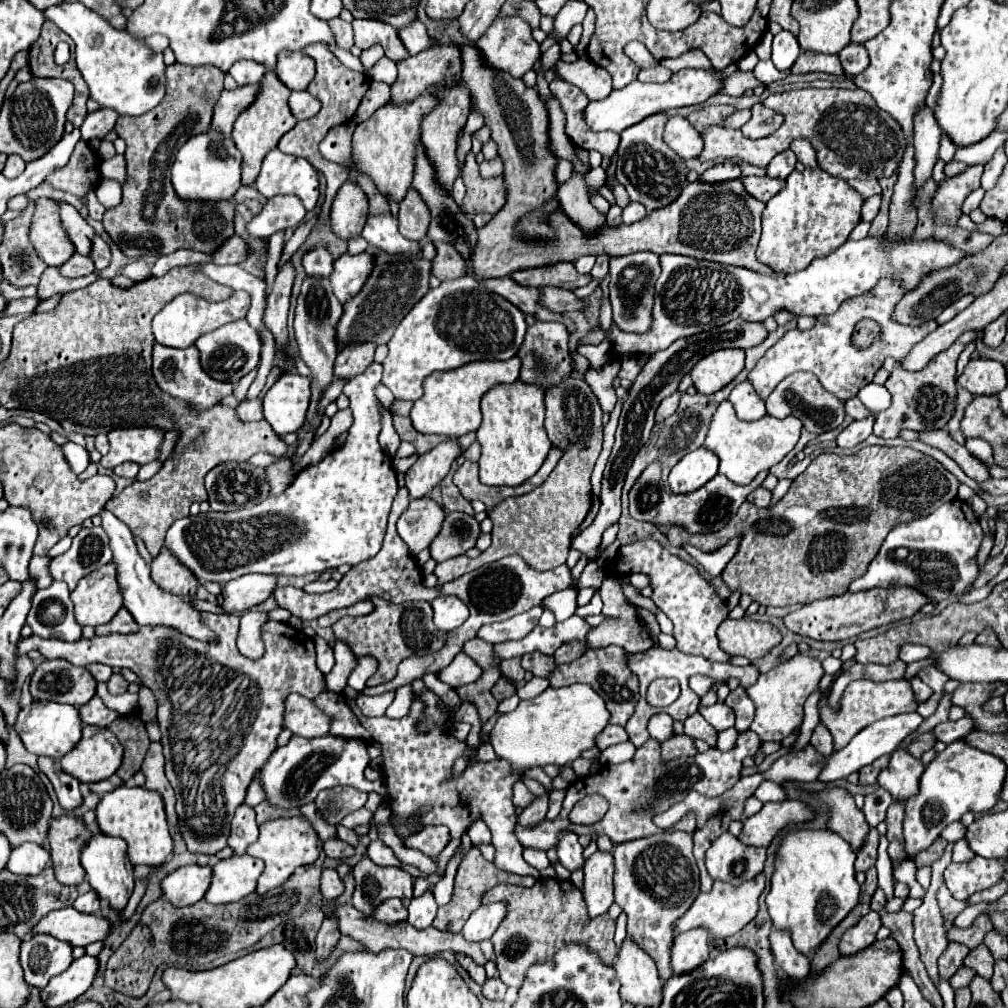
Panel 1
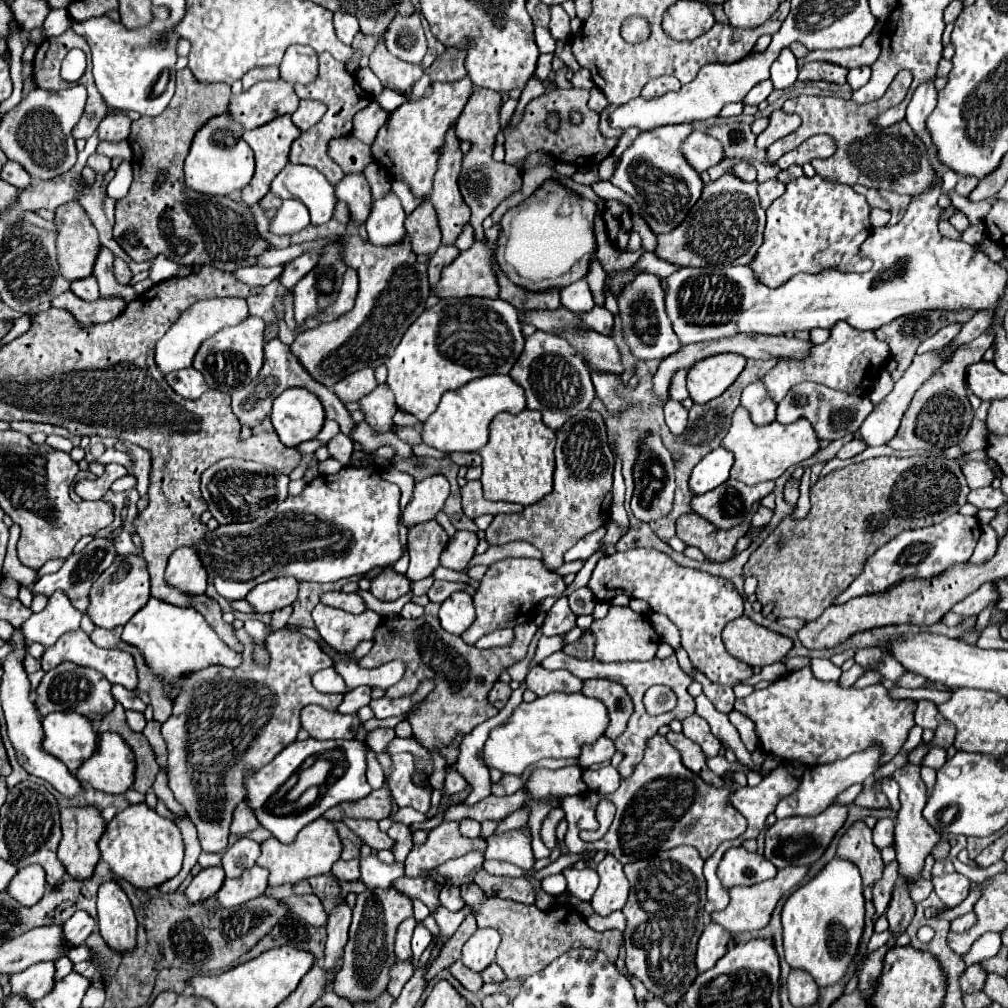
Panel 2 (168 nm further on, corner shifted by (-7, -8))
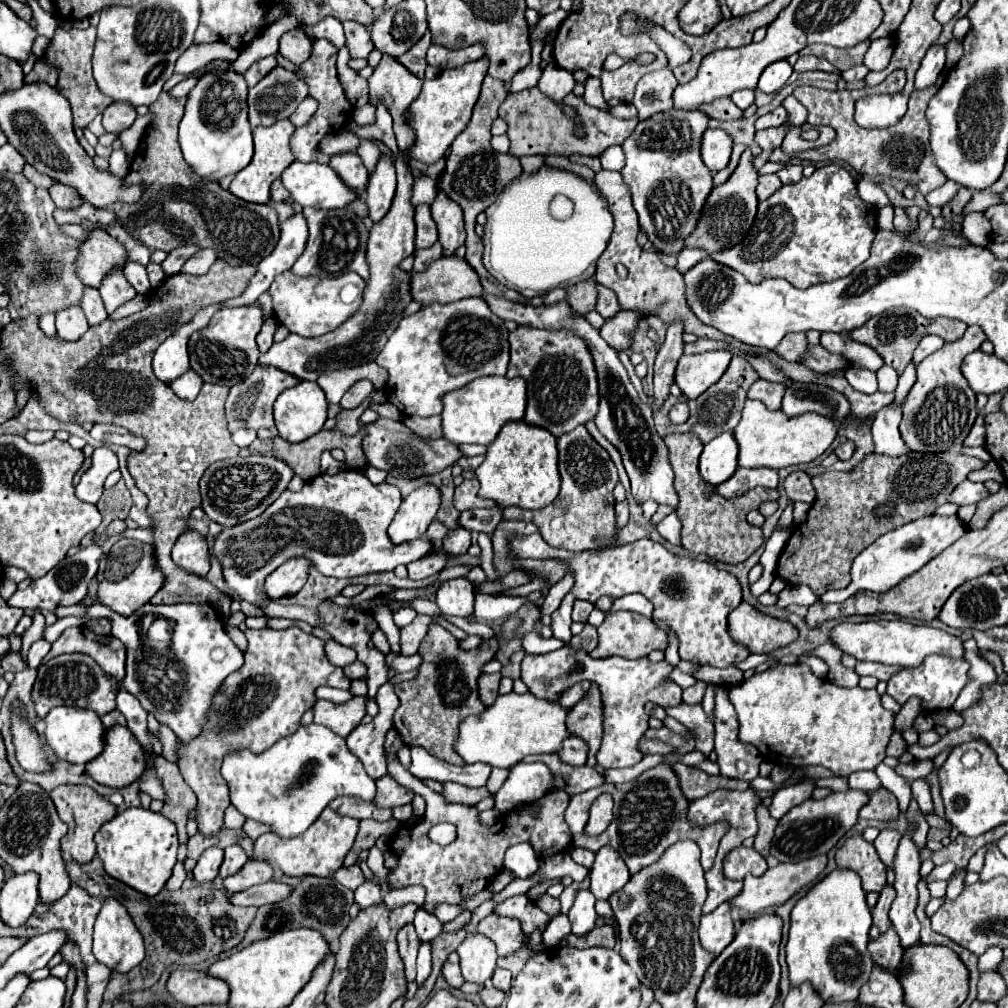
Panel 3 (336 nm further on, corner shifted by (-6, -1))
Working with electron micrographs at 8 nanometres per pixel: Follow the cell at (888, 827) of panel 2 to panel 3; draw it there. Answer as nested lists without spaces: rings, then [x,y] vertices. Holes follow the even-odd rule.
[[[884,828],[880,830],[878,838],[874,840],[874,846],[876,846],[876,852],[880,856],[880,860],[886,864],[886,866],[892,866],[892,860],[894,860],[894,854],[896,854],[896,848],[898,848],[898,840],[900,840],[900,832],[898,830],[892,830],[892,828]]]

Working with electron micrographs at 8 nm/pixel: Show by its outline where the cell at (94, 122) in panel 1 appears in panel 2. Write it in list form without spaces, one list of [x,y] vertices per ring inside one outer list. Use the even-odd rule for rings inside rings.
[[[109,113],[97,127],[97,133],[101,141],[123,141],[129,137],[131,131],[131,119],[125,113]]]

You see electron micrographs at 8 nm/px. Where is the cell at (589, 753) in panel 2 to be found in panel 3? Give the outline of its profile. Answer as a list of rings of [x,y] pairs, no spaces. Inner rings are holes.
[[[570,736],[568,740],[564,740],[564,748],[558,752],[558,756],[572,766],[584,766],[586,758],[588,758],[588,744],[578,738],[578,736]]]

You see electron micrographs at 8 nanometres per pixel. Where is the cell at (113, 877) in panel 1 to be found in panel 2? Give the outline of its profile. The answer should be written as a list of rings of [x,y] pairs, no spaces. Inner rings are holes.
[[[115,881],[99,887],[97,927],[105,943],[117,953],[129,953],[137,945],[137,919],[133,907]]]

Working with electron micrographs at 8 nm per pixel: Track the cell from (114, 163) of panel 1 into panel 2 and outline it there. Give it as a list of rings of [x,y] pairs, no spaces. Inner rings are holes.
[[[93,153],[87,160],[87,165],[91,167],[95,173],[107,173],[111,167],[111,159],[98,153]]]

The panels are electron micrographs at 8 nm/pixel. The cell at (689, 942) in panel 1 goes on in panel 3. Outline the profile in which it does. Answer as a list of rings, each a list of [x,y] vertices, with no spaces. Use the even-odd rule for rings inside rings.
[[[720,904],[714,912],[704,914],[700,920],[700,942],[706,952],[718,956],[732,940],[734,940],[734,926],[730,918],[730,904]]]

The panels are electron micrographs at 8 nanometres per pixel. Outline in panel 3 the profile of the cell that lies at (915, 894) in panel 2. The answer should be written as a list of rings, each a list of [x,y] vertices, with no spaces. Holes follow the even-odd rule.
[[[944,864],[944,866],[936,866],[926,878],[924,882],[932,882],[932,880],[948,880],[952,876],[952,872],[956,870],[954,864]]]

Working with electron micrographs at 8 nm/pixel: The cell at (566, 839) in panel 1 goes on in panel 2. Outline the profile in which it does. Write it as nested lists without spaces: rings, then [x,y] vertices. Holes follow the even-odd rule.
[[[565,869],[563,875],[567,879],[569,895],[573,895],[579,901],[591,901],[599,885],[599,877],[595,869]]]

